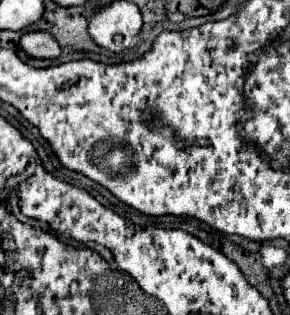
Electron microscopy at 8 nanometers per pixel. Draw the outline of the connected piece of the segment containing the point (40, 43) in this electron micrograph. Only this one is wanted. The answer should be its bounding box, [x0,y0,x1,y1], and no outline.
[20,31,60,59]

